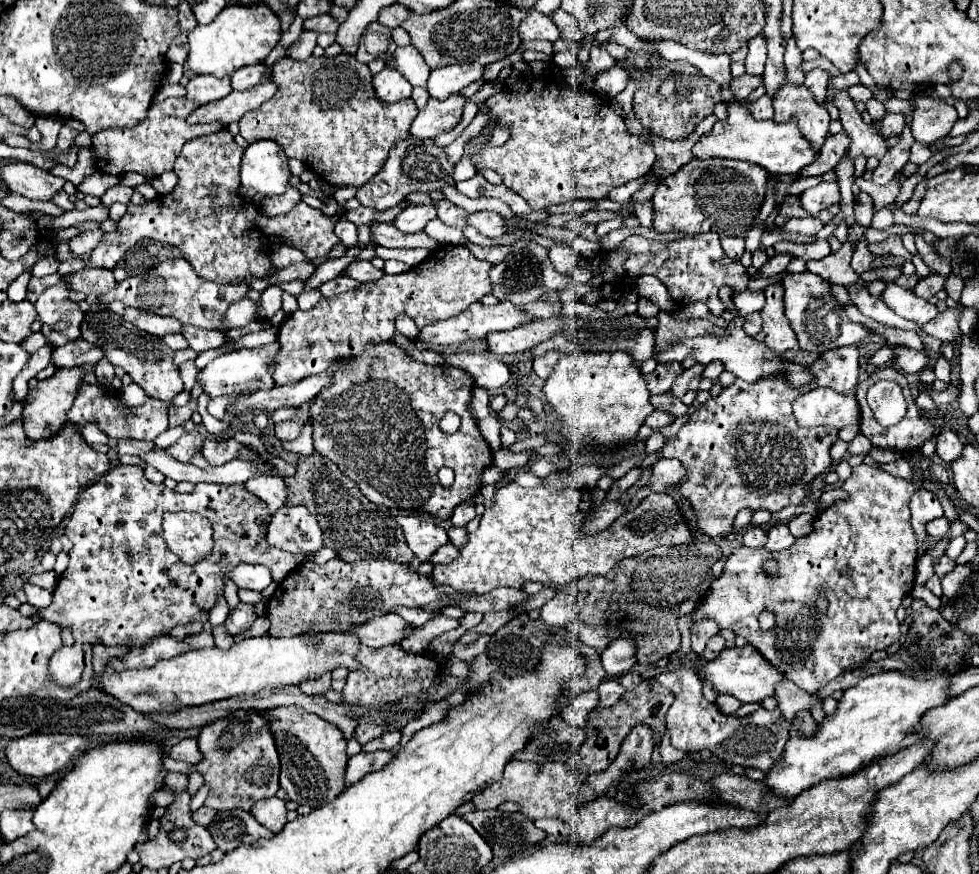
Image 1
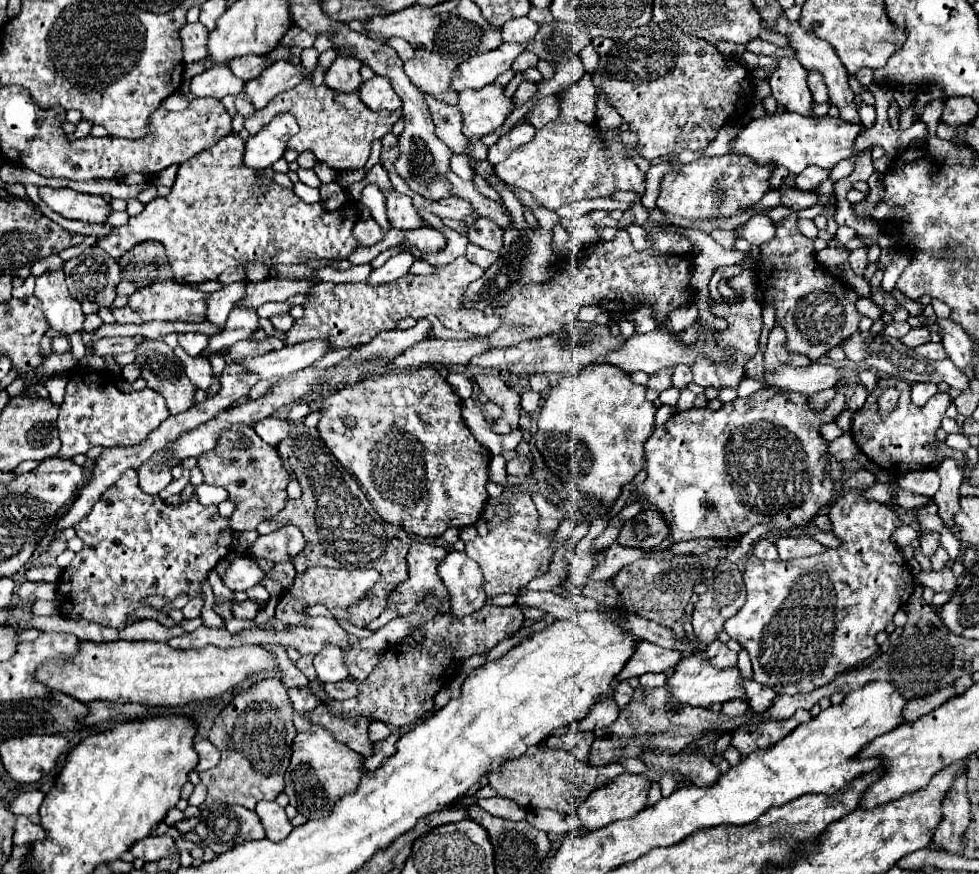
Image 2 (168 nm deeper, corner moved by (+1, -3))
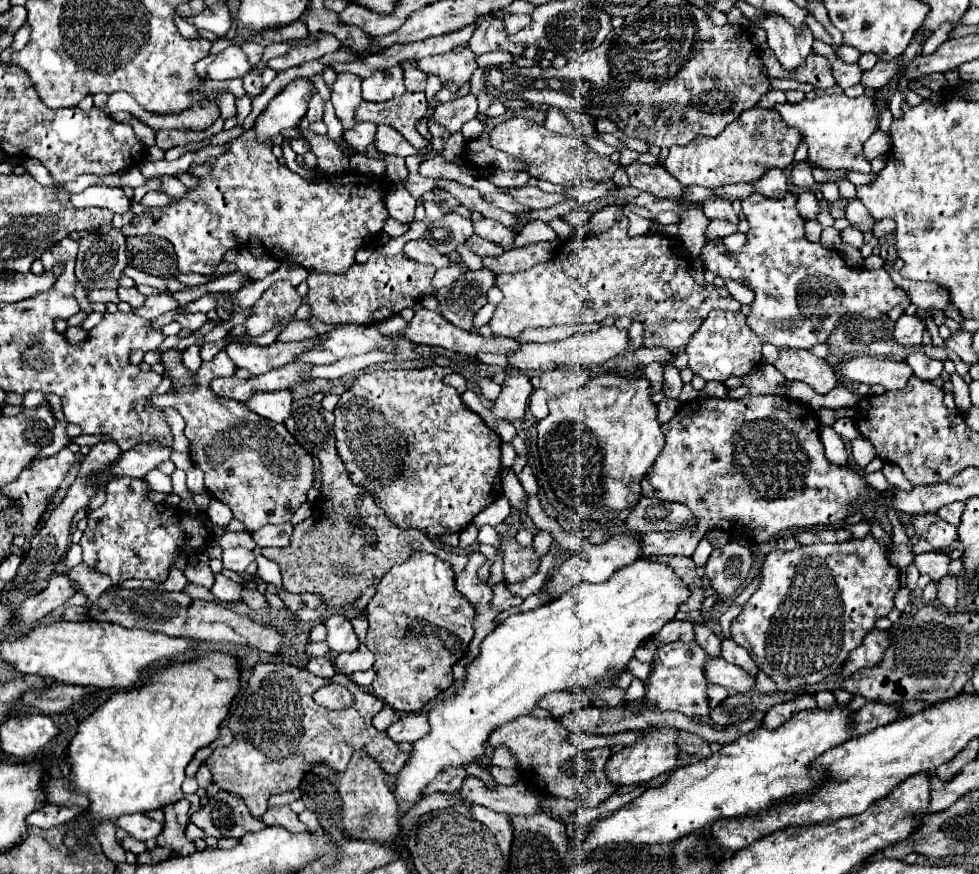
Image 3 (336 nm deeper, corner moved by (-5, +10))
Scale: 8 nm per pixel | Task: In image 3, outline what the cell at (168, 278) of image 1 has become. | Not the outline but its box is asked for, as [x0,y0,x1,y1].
[134,296,178,320]

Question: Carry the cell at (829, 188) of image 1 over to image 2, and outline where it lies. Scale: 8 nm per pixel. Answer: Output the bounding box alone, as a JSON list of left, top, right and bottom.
[782,187,818,211]

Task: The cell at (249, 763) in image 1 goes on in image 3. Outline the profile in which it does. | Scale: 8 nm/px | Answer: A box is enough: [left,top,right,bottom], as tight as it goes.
[206,664,408,818]

